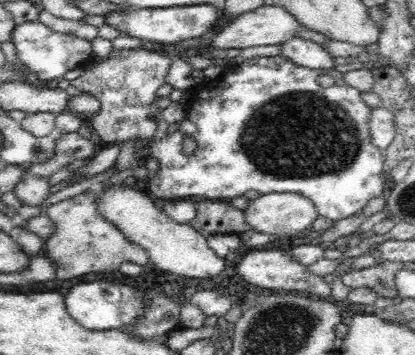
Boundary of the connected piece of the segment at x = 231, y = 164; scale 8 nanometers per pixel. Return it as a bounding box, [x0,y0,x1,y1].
[147,54,384,221]

